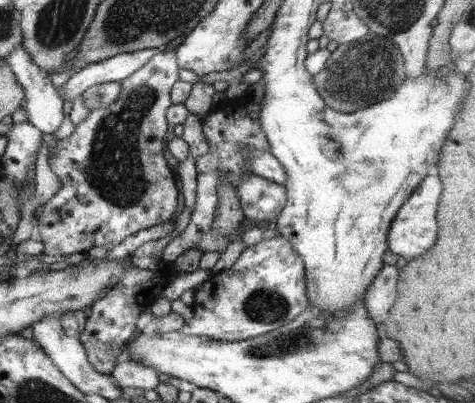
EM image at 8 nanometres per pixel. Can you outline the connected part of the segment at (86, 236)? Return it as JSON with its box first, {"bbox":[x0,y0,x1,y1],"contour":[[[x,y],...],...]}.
{"bbox":[35,44,182,255],"contour":[[[175,44],[168,46],[165,50],[161,50],[157,55],[153,55],[149,61],[139,71],[132,73],[129,77],[120,81],[122,85],[121,94],[117,100],[110,106],[99,107],[99,109],[89,110],[89,114],[79,125],[75,125],[75,131],[66,138],[59,139],[55,145],[55,156],[49,158],[49,165],[51,171],[59,177],[61,181],[61,188],[55,193],[51,199],[37,208],[37,223],[35,225],[35,234],[39,237],[41,243],[44,245],[43,253],[47,255],[64,255],[69,253],[87,252],[92,247],[99,247],[104,245],[111,250],[116,245],[120,244],[126,237],[132,233],[141,231],[141,229],[149,229],[153,225],[159,225],[163,221],[175,219],[180,211],[182,199],[179,198],[178,182],[174,178],[171,169],[165,159],[163,153],[163,141],[171,136],[171,127],[166,121],[167,110],[171,107],[171,88],[173,84],[179,80],[179,63],[177,61],[177,51]]]}

